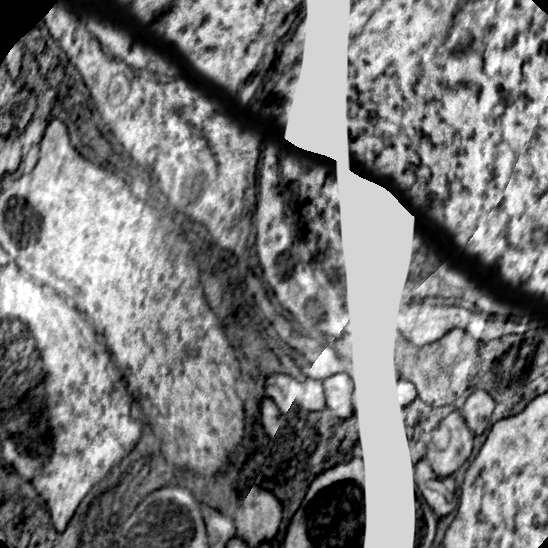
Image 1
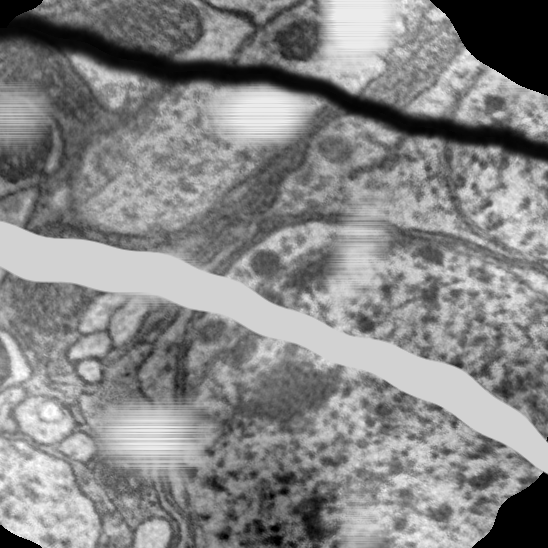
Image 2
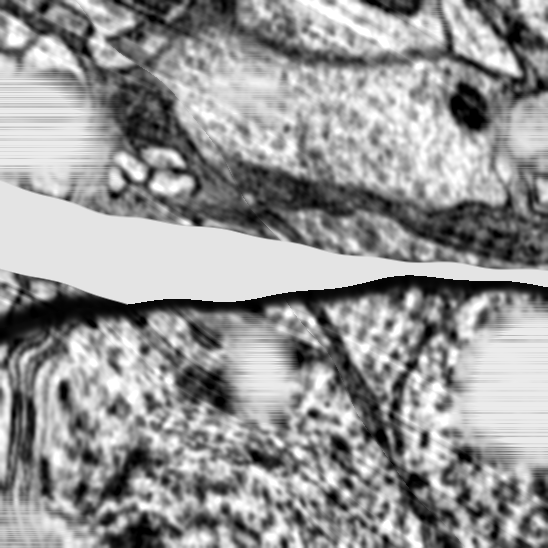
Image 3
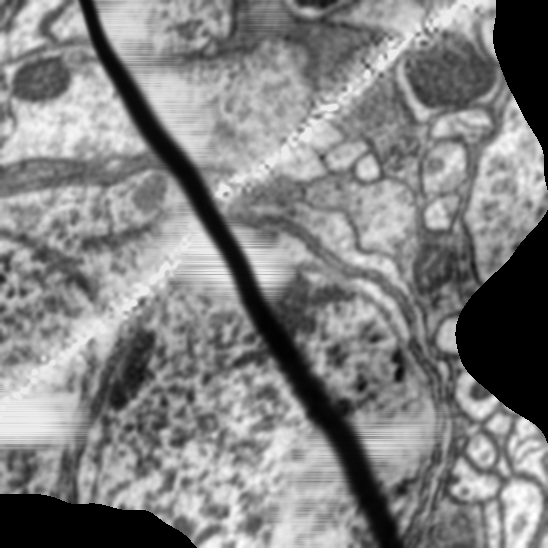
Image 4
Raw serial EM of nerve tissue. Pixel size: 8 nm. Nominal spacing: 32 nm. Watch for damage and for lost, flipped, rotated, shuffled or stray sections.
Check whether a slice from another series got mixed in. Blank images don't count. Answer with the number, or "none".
none

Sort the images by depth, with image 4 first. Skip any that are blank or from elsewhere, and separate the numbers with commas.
4, 1, 2, 3

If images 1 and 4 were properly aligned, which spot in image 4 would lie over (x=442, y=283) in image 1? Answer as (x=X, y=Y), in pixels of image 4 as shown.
(x=309, y=264)

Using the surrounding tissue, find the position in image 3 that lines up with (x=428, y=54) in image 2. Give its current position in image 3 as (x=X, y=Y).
(x=547, y=238)

